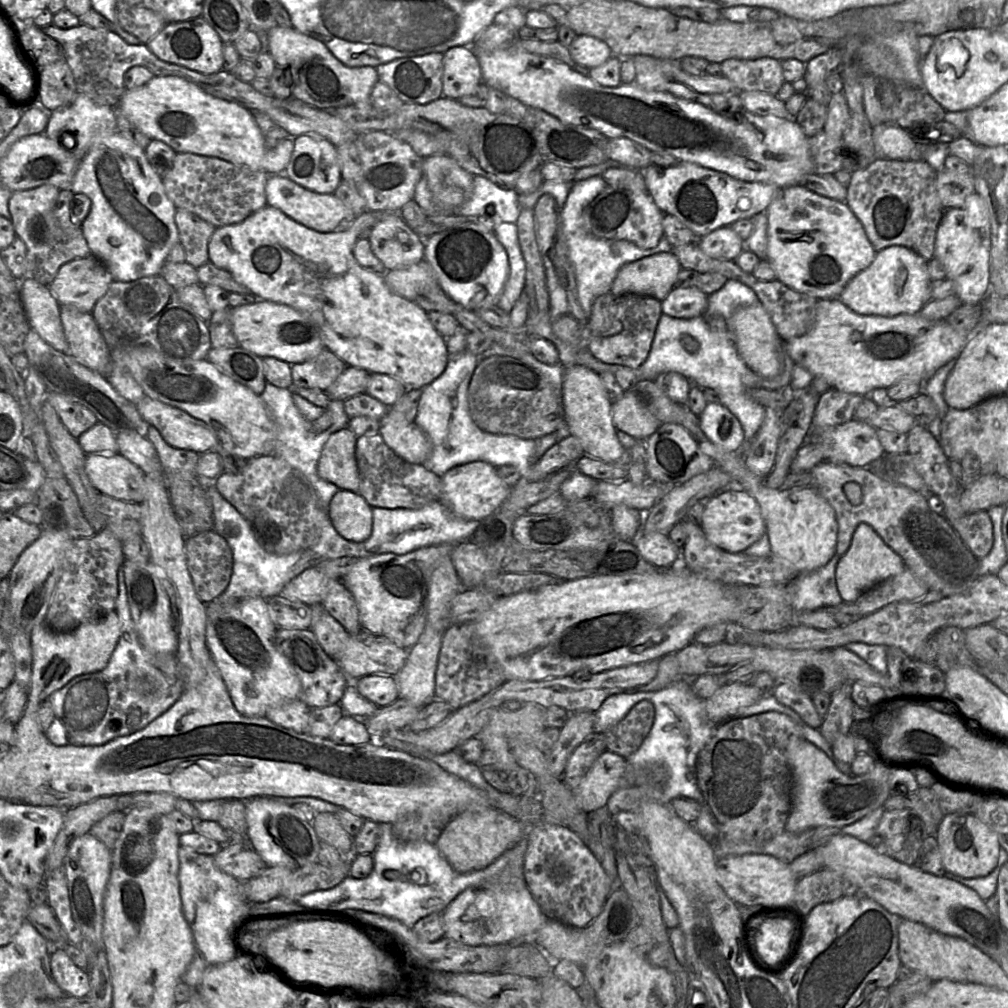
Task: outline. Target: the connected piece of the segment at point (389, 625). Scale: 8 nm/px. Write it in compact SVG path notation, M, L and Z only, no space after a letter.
M455 544L423 547L407 554L378 554L357 558L341 579L353 595L363 630L383 637L409 650L405 665L394 676L399 697L415 707L435 699L435 675L441 641L448 624L448 613L455 596L462 590L450 560Z

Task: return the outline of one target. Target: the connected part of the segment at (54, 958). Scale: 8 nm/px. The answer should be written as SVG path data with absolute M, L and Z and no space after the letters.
M61 948L50 954L50 968L52 978L65 994L88 996L91 989L88 972L79 968Z

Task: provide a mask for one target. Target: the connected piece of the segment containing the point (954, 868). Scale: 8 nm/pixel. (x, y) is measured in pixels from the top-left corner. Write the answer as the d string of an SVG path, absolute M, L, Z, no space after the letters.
M971 813L944 815L935 834L944 869L963 878L988 875L997 865L1000 843L997 834Z

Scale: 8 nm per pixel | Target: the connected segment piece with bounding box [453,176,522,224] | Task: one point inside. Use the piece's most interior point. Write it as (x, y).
(486, 195)

